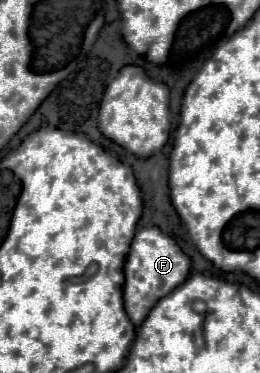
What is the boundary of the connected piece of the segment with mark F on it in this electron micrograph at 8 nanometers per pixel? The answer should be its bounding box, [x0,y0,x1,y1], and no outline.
[124,228,190,326]

